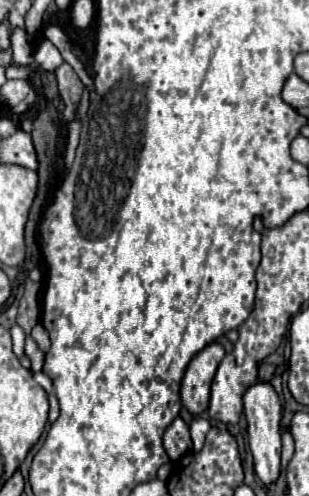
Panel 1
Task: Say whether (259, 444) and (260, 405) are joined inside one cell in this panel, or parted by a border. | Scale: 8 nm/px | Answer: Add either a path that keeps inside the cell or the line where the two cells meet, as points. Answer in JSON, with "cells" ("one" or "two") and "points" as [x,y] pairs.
{"cells":"one","points":[[265,426]]}

